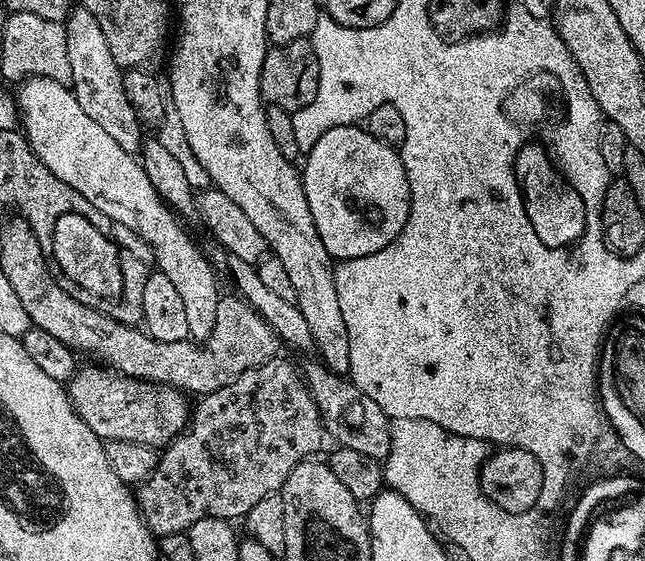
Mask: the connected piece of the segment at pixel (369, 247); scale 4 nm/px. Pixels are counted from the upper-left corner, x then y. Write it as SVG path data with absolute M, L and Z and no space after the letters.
M347 124L326 130L303 157L302 179L306 202L310 202L310 214L314 214L314 226L318 226L318 238L322 238L322 246L326 246L333 261L362 260L370 254L378 254L378 250L393 244L398 234L402 234L412 209L404 163L393 145L374 138L367 127Z

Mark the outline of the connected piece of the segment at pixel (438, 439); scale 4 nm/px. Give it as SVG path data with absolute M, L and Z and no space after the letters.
M398 420L392 430L390 454L382 462L384 482L391 491L402 494L414 510L427 517L441 537L447 538L450 534L450 510L462 510L466 522L479 518L483 524L505 524L510 514L502 510L502 506L490 502L480 485L480 471L489 455L487 440L455 436L450 430L429 424L427 420Z

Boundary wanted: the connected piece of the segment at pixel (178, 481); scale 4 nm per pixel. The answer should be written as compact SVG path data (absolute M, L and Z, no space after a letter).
M283 358L262 362L262 366L254 366L250 370L246 370L246 374L238 374L238 378L234 378L234 382L230 382L213 392L205 392L197 400L200 401L197 404L195 401L190 412L190 427L181 432L171 444L163 449L156 468L139 485L138 491L135 493L136 505L140 507L142 518L153 536L157 538L164 535L178 534L179 532L187 533L188 528L194 526L194 522L198 522L202 518L222 518L223 520L236 522L239 521L239 516L240 519L247 517L248 512L254 510L254 505L257 502L262 502L262 498L277 495L280 489L284 487L286 478L290 478L290 470L294 470L294 466L298 466L304 460L315 457L319 453L316 451L319 450L320 443L326 440L320 411L310 394L308 385L304 383L301 369L299 367L295 368L290 361L283 360Z

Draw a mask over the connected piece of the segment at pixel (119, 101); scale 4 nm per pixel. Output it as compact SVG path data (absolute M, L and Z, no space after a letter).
M76 6L68 13L68 19L63 21L66 30L66 54L70 54L70 74L72 93L78 98L78 106L122 146L122 150L133 154L142 148L142 125L136 119L134 106L130 106L130 98L126 98L124 72L114 62L114 54L110 54L110 46L102 34L102 26L98 26L98 18L90 14L90 10Z

